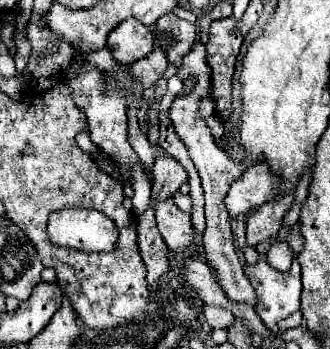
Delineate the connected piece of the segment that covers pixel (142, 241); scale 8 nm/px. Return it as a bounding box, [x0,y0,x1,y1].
[138,206,168,288]

